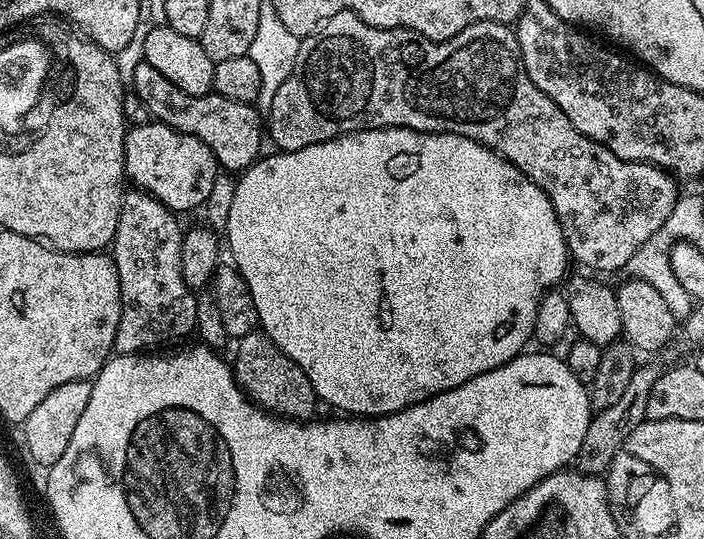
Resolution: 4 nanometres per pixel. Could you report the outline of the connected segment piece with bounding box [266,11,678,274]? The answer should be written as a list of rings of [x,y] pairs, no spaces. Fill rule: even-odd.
[[[353,11],[339,12],[312,35],[303,37],[298,50],[298,62],[294,62],[294,70],[290,70],[290,78],[286,78],[282,86],[278,86],[278,94],[274,94],[274,102],[266,114],[266,132],[270,140],[272,136],[273,142],[277,144],[275,147],[279,151],[297,152],[306,146],[314,146],[333,140],[336,136],[343,136],[346,132],[361,132],[363,128],[409,128],[419,132],[449,132],[458,134],[462,138],[470,138],[486,146],[491,152],[498,153],[502,159],[509,160],[515,168],[525,172],[548,195],[556,211],[558,222],[562,226],[569,257],[575,263],[577,260],[584,267],[581,269],[592,274],[624,270],[635,252],[651,238],[652,234],[664,227],[678,199],[677,181],[671,172],[655,168],[652,164],[640,164],[637,160],[618,158],[618,154],[606,150],[606,146],[586,138],[586,134],[577,130],[574,122],[570,122],[570,118],[566,118],[566,114],[562,114],[562,110],[558,110],[556,103],[546,94],[542,94],[542,90],[538,90],[538,86],[534,86],[534,82],[526,74],[515,31],[509,25],[499,24],[493,20],[483,20],[466,26],[466,30],[454,34],[454,38],[449,40],[428,40],[424,36],[419,36],[417,32],[410,31],[409,28],[375,28],[362,22],[362,18]]]

